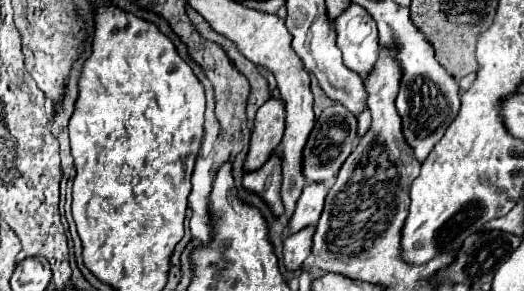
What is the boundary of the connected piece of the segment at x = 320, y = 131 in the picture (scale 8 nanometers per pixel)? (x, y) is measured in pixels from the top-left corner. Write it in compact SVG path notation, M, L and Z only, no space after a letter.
M339 103L327 107L319 119L315 121L315 127L305 143L305 149L303 149L303 177L305 177L305 183L311 185L311 183L327 183L331 179L335 179L337 171L341 169L341 165L345 163L345 159L349 157L351 153L351 147L353 147L353 141L357 139L357 119L353 119L353 115L349 115L349 111L345 111L345 107L341 107Z

